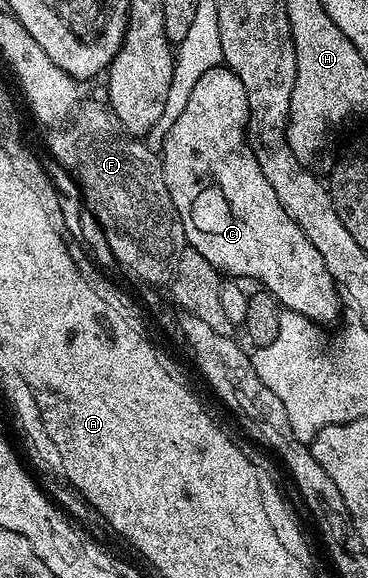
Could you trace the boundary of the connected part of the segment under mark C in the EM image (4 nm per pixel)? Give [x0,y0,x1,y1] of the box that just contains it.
[159,66,343,326]

